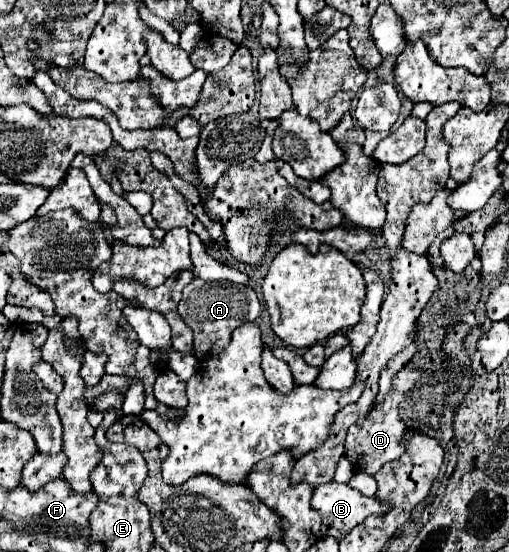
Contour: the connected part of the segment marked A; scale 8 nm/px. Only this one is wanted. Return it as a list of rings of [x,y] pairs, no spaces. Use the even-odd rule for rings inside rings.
[[[193,278],[193,282],[183,290],[179,314],[195,334],[195,352],[207,352],[207,356],[213,356],[227,346],[231,332],[237,326],[241,326],[245,320],[257,320],[257,316],[261,314],[261,304],[257,300],[257,294],[249,286],[239,286],[225,280],[207,282],[201,278]]]

